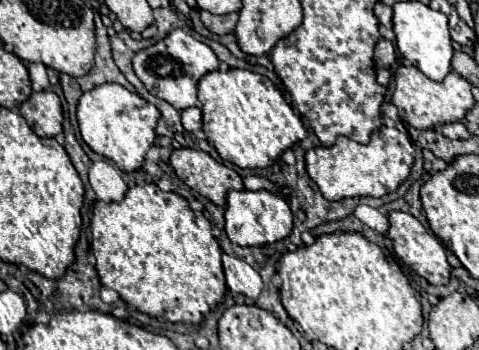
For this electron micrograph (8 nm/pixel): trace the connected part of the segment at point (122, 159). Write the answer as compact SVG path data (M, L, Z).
M102 84L84 92L78 102L78 126L82 140L100 156L112 160L122 172L134 172L142 168L144 156L156 138L156 124L160 112L136 92L126 90L120 84Z

